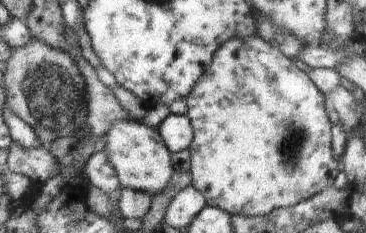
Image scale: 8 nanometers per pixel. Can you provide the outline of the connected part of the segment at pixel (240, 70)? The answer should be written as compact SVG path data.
M259 36L248 38L231 38L222 46L217 48L211 63L201 74L200 80L189 92L187 99L187 117L193 128L193 139L188 147L190 153L190 172L192 175L192 186L203 194L205 201L210 206L218 207L231 216L239 214L242 216L262 216L277 208L288 208L300 201L313 197L323 189L333 186L335 177L341 170L341 163L333 157L332 152L332 123L324 106L324 94L309 79L309 76L299 70L291 58L270 42L266 42Z

